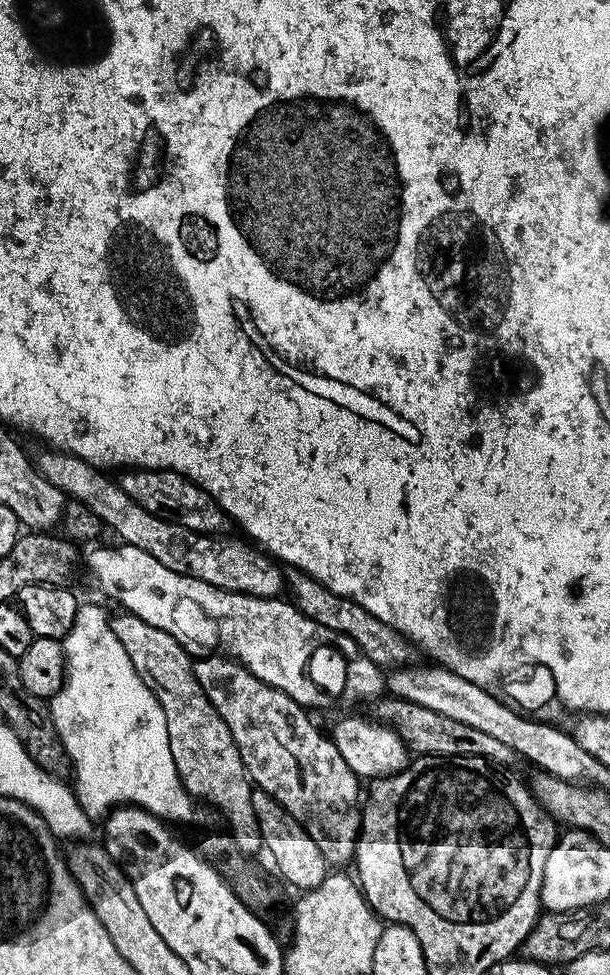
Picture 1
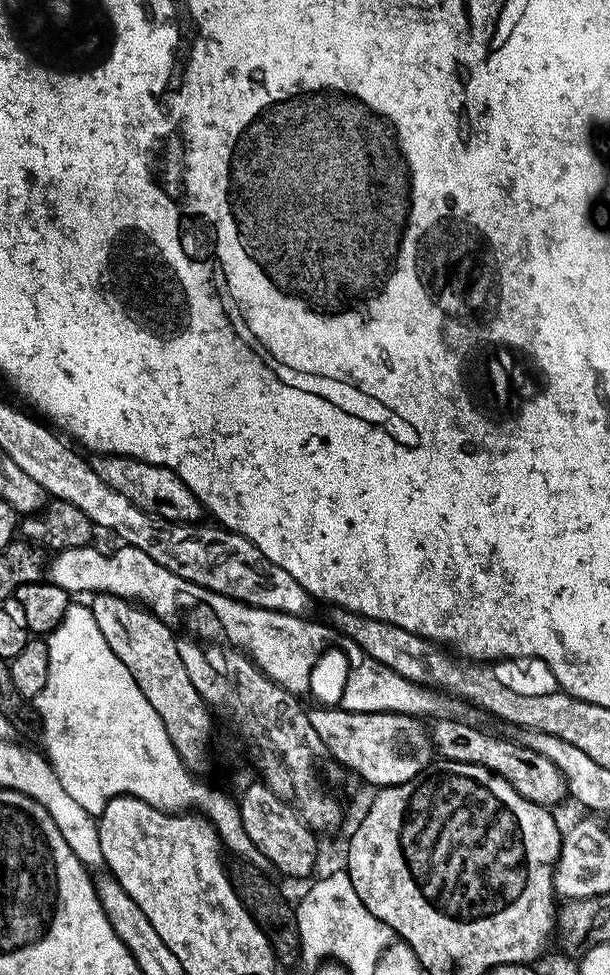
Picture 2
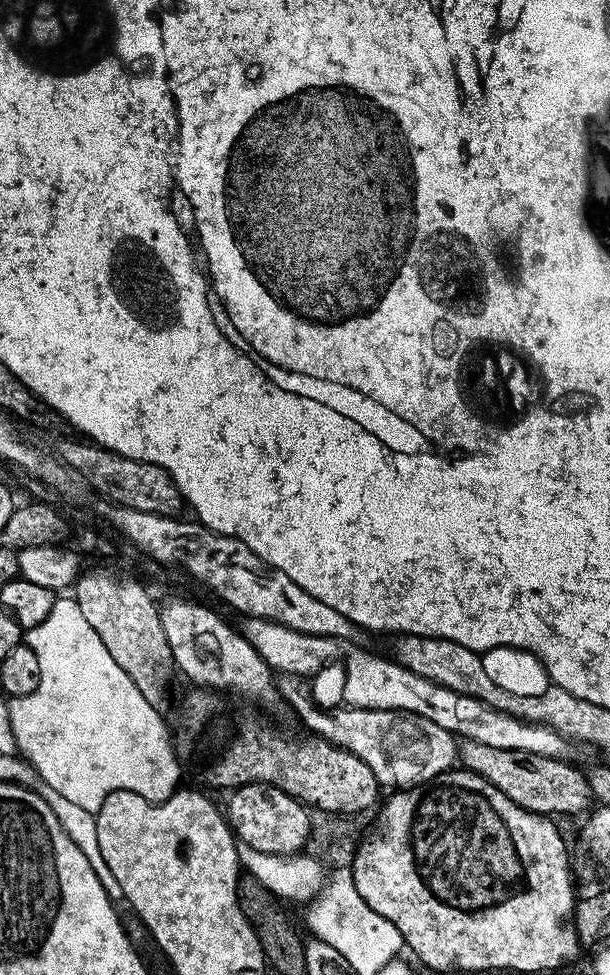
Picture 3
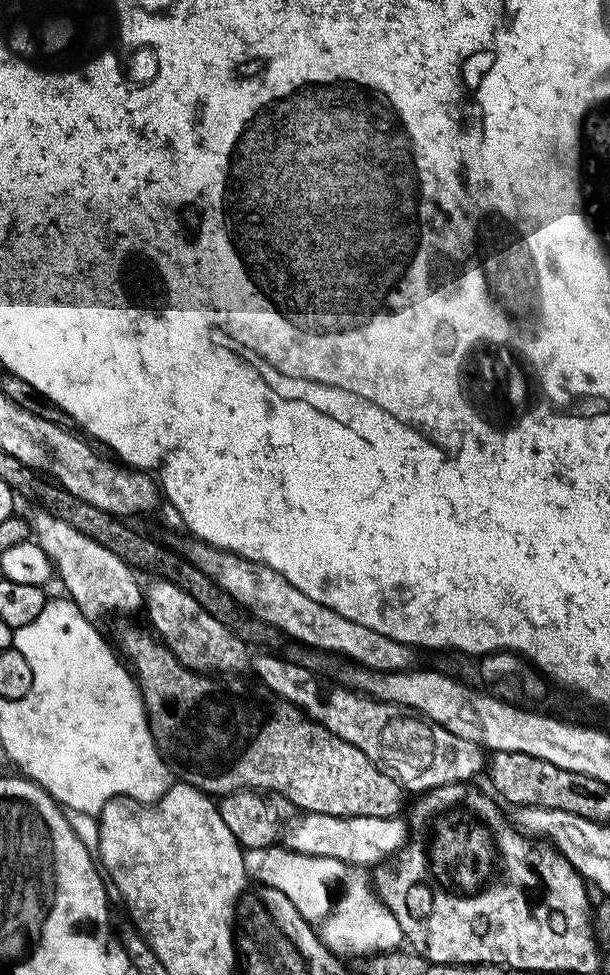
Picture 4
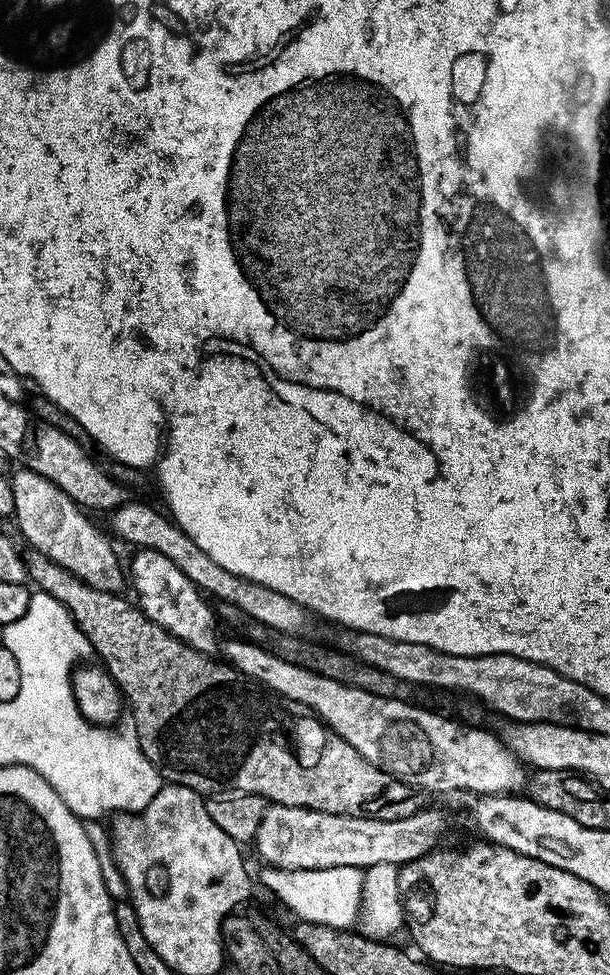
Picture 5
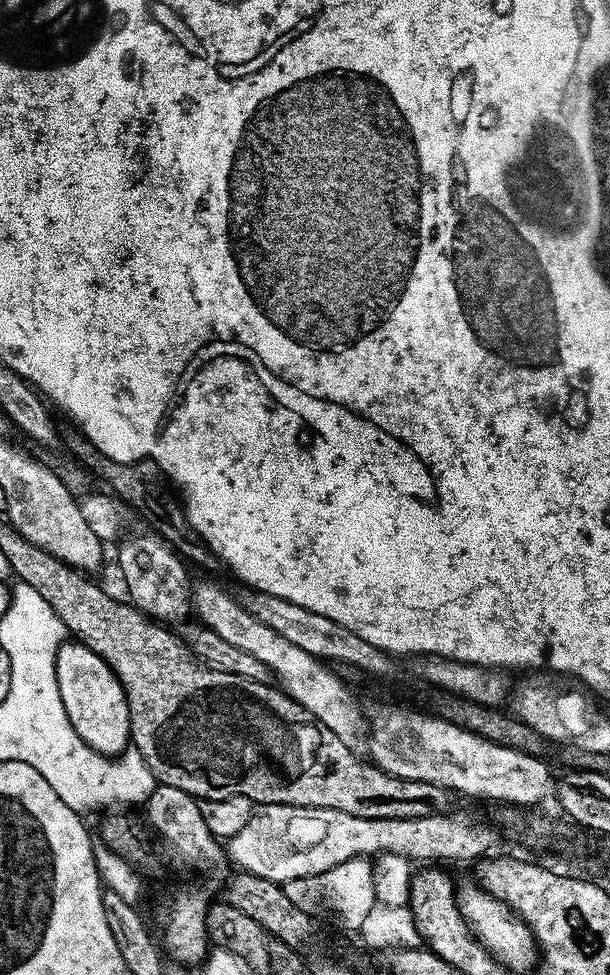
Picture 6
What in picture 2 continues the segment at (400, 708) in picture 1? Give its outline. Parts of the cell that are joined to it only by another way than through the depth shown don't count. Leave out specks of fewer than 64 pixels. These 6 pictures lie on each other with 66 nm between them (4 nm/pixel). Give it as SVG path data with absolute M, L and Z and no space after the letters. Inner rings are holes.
M436 718L431 721L430 735L432 737L433 749L443 759L454 762L470 762L474 766L486 766L486 770L497 772L522 798L526 798L535 804L541 804L544 808L555 809L555 804L560 804L569 795L568 783L548 758L538 754L536 750L530 750L523 742L516 744L512 740L499 740L496 736L491 736L488 732L483 732L480 728L475 728L472 724L467 724L464 720L448 720L449 718Z

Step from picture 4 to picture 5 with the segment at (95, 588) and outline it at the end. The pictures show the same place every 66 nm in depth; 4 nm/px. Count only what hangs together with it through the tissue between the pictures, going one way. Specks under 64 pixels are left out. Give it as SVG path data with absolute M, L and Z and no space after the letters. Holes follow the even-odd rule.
M27 466L21 468L21 472L10 476L14 490L14 523L19 535L24 535L35 551L46 554L46 558L70 570L70 574L77 576L82 583L98 590L119 593L123 584L125 587L126 572L120 569L120 560L111 542L84 517L87 516L85 509L58 490L54 482Z

